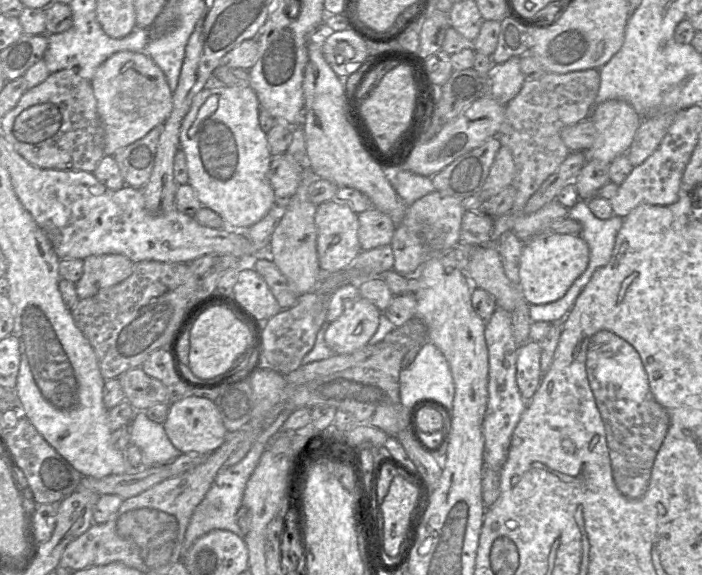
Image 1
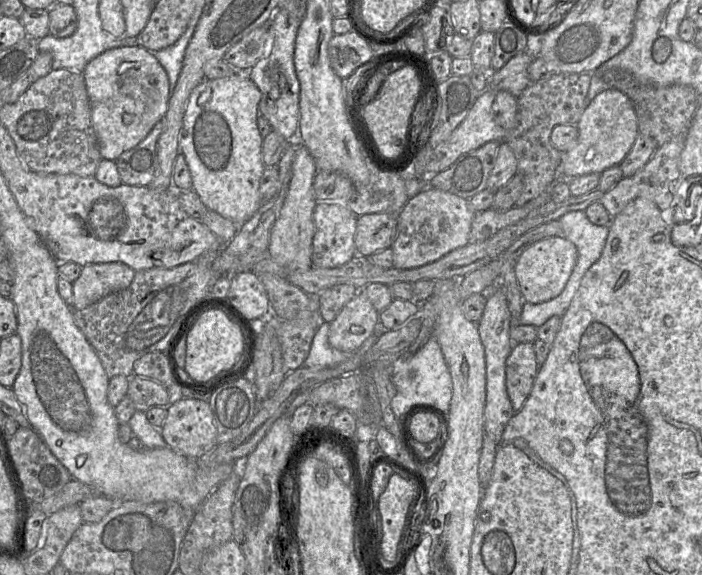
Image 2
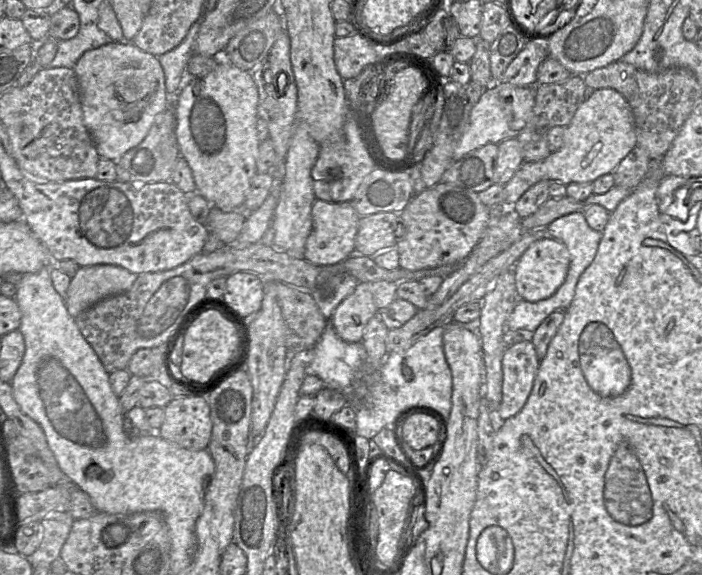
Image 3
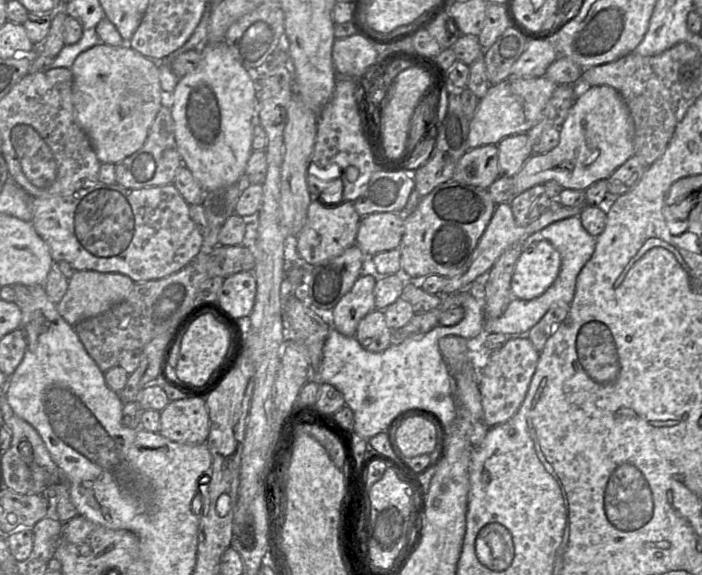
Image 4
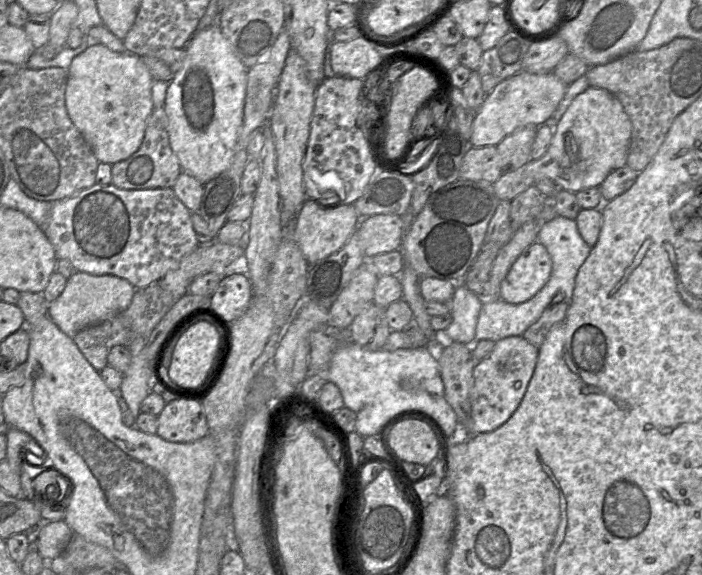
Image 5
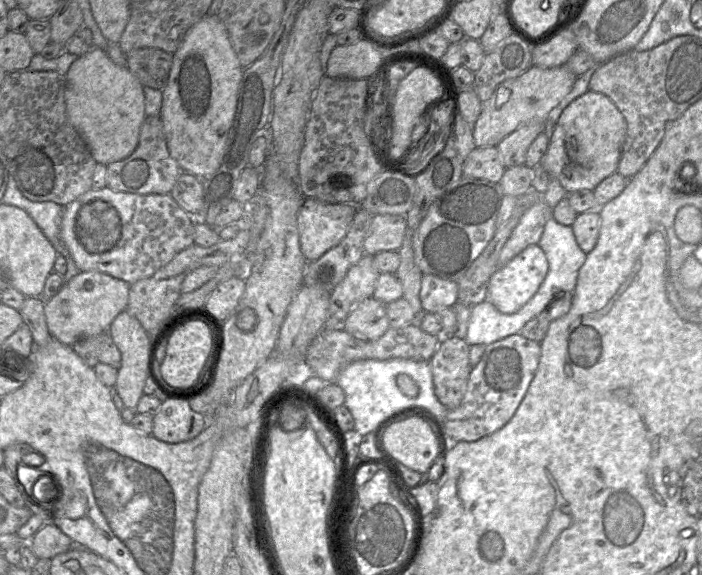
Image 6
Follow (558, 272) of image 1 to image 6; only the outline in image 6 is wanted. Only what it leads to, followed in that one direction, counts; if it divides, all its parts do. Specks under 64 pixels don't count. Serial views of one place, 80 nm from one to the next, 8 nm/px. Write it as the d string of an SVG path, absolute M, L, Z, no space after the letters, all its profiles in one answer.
M538 245L528 246L493 273L488 283L487 300L503 314L516 313L535 295L548 269L549 264L544 251Z

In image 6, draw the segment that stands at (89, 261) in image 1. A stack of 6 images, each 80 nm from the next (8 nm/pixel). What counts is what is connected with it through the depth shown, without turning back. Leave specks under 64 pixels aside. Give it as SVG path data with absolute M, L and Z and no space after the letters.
M81 271L64 283L60 291L45 302L47 327L52 337L72 346L80 339L108 332L115 317L126 310L130 284L99 271Z

